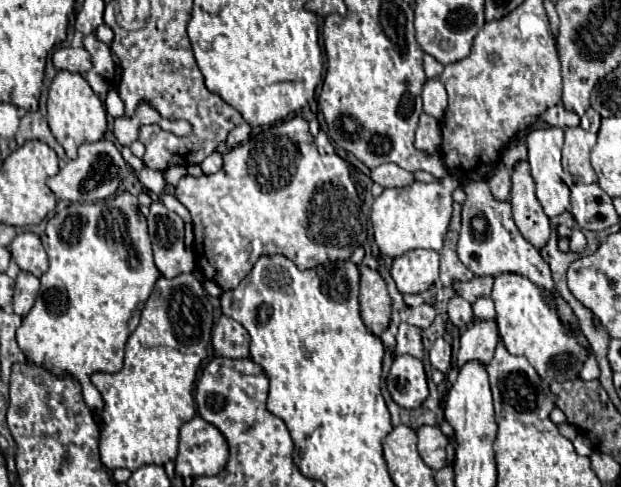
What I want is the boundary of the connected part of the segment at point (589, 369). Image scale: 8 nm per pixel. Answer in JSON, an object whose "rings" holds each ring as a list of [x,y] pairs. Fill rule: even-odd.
{"rings":[[[590,355],[590,357],[586,359],[580,377],[582,377],[584,381],[592,381],[592,379],[598,379],[598,377],[600,377],[600,369],[598,369],[598,363],[596,363],[594,355]]]}

